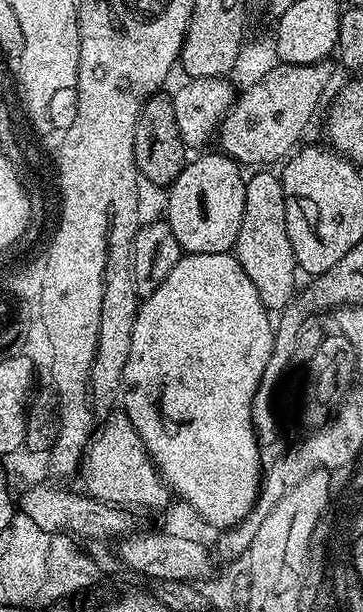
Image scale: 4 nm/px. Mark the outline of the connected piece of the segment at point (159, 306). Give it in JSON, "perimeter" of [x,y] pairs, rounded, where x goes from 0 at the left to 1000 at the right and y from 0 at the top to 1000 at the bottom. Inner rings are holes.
{"perimeter":[[[639,412],[628,413],[510,413],[490,418],[482,436],[471,436],[471,449],[427,469],[377,500],[377,520],[366,523],[361,541],[361,567],[355,585],[344,595],[339,618],[339,672],[353,678],[355,690],[399,725],[410,748],[430,760],[435,773],[479,807],[488,806],[567,851],[590,858],[598,868],[636,864],[691,835],[708,819],[711,799],[719,792],[725,752],[719,753],[722,729],[711,725],[694,694],[694,652],[725,618],[727,600],[749,580],[758,531],[747,523],[744,507],[730,503],[713,489],[713,475],[702,475],[702,462],[680,456],[680,443],[653,428]]]}

